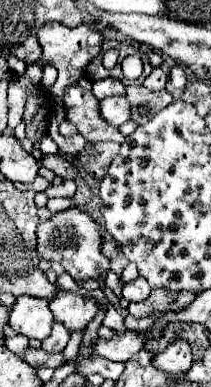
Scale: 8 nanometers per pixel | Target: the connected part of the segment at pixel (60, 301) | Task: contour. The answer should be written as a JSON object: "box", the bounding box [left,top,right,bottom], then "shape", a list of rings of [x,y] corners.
{"box":[50,291,96,331],"shape":[[[58,291],[50,301],[54,321],[66,325],[68,331],[82,331],[96,315],[96,299],[82,297],[72,291]]]}

